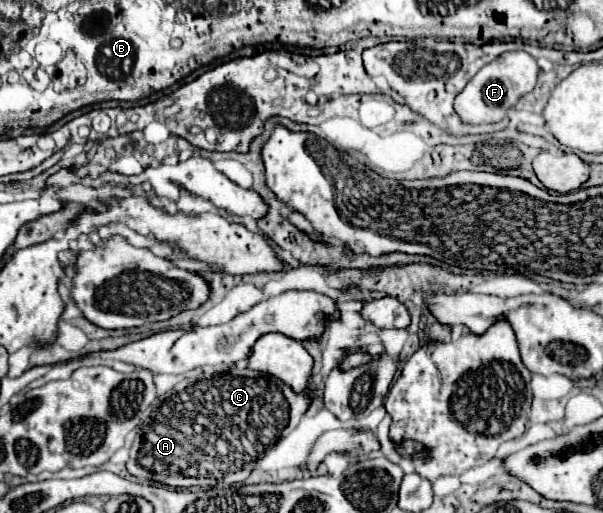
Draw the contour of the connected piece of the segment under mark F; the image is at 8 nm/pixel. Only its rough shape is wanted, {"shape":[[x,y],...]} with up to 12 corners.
{"shape":[[508,52],[456,96],[464,124],[494,124],[534,90],[538,64]]}

